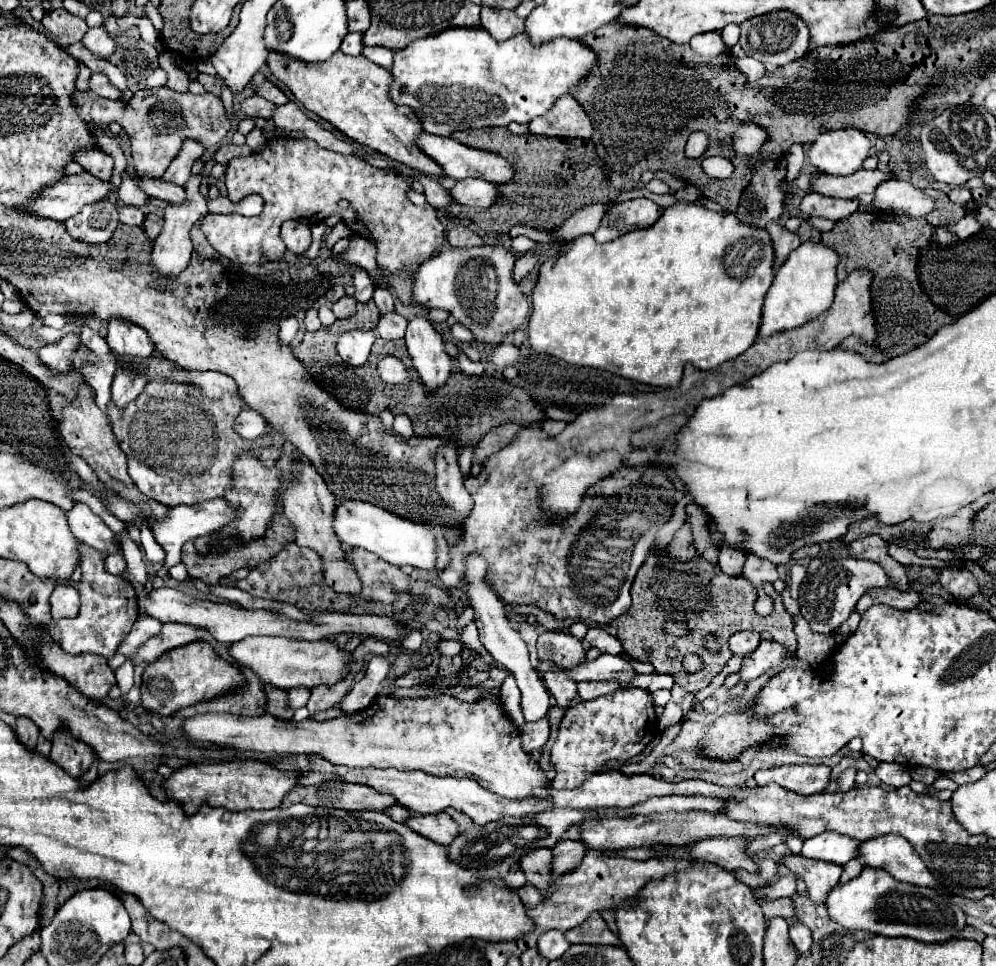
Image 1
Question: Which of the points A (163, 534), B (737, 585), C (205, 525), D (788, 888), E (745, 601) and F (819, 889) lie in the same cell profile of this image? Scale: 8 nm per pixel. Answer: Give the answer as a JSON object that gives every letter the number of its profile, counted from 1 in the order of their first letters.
{"A":1,"B":2,"C":1,"D":3,"E":2,"F":4}

